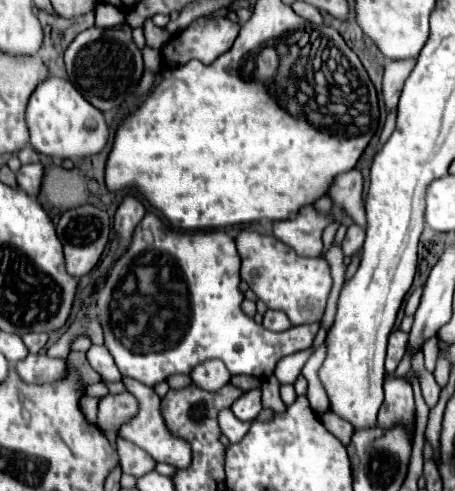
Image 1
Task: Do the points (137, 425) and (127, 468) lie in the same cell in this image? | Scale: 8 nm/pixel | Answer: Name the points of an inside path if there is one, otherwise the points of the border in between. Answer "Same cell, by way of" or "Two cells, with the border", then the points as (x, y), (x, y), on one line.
Two cells, with the border (119, 437), (121, 439), (127, 440), (129, 443), (135, 444), (138, 448), (141, 448), (145, 453), (148, 453), (157, 463)

